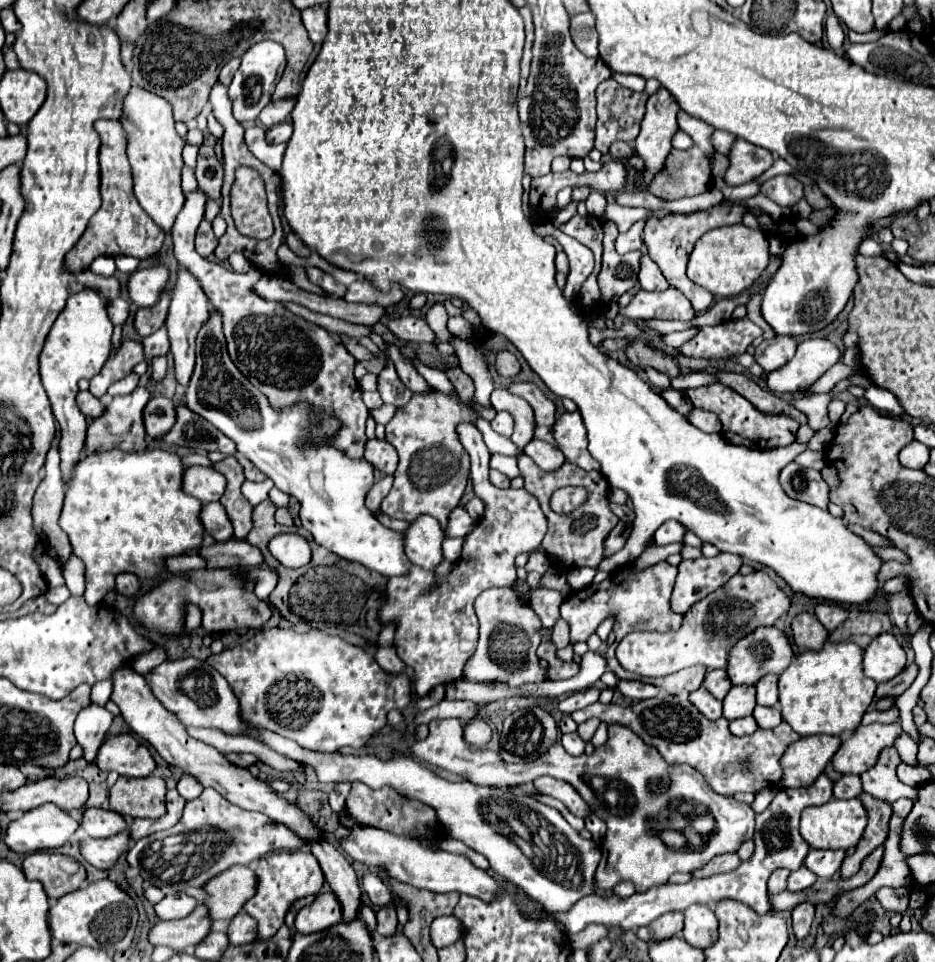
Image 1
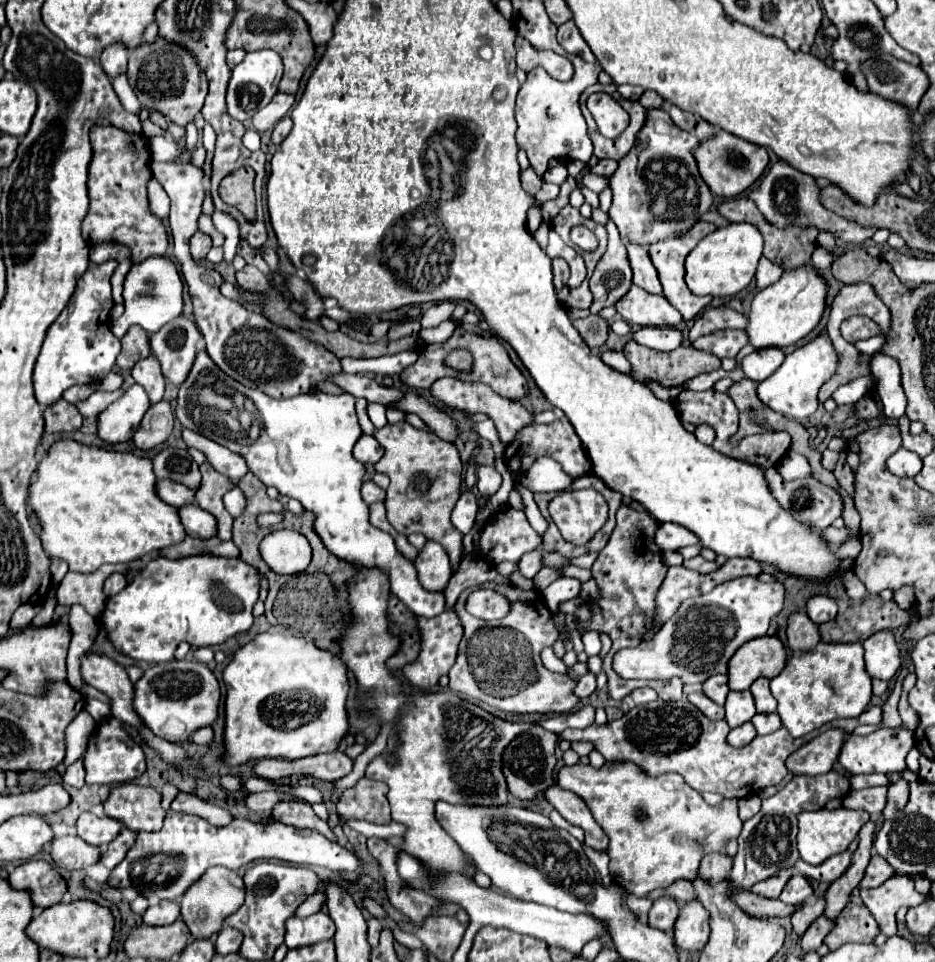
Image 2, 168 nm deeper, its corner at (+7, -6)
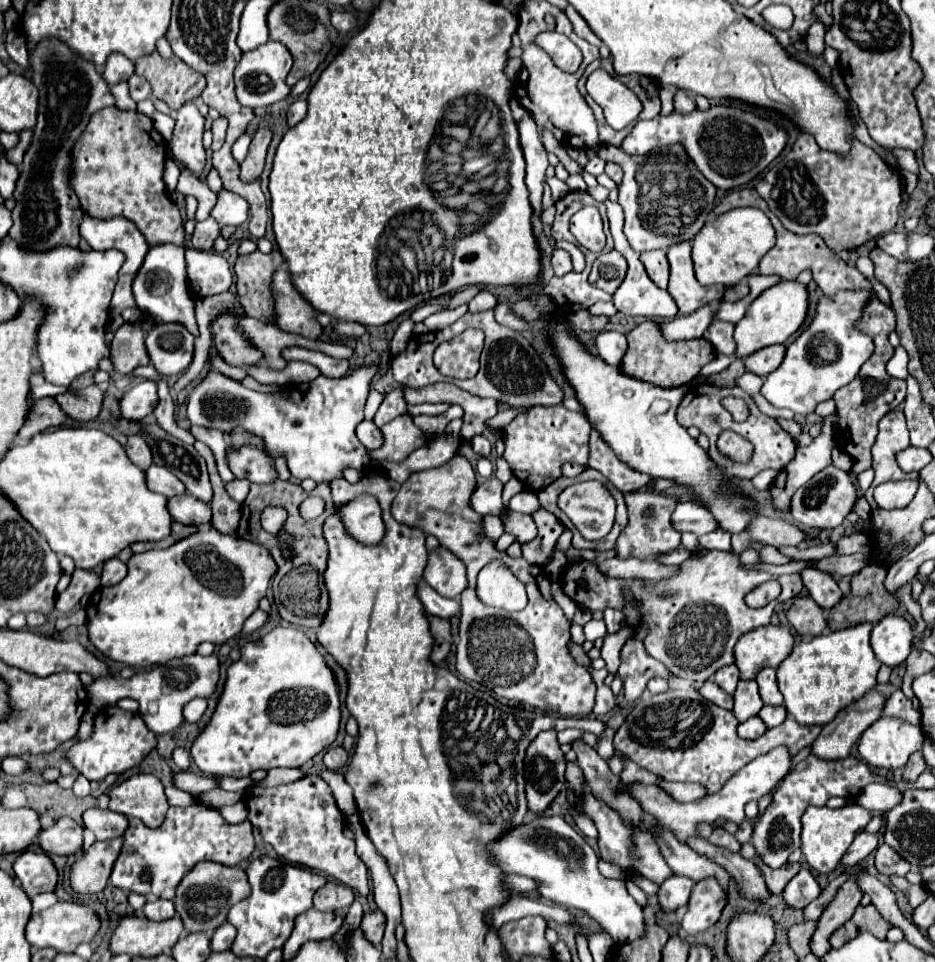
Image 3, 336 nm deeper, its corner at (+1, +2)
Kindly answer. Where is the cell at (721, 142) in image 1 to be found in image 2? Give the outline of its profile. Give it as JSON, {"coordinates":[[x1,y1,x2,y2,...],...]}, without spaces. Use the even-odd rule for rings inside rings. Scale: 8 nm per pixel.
{"coordinates":[[699,118,699,124,697,124,697,128,695,128,695,136,699,138,699,142,711,138,713,134,715,134,715,128,713,128,707,120,701,120,701,118]]}

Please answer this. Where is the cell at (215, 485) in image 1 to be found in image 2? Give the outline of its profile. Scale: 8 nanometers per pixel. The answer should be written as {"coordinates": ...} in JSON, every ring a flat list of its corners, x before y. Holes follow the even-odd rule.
{"coordinates":[[157,480,157,496,165,504,179,508,183,504,191,504,195,492,189,490,187,486,183,486,183,484,173,482,173,480]]}

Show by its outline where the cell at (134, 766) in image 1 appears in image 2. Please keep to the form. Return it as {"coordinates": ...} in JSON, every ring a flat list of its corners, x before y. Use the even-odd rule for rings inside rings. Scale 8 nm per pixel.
{"coordinates":[[111,716,99,722,95,738,89,742,89,748,83,754,83,766,87,772,87,784,121,784,131,782,145,772,145,754,143,748,125,732,123,722]]}

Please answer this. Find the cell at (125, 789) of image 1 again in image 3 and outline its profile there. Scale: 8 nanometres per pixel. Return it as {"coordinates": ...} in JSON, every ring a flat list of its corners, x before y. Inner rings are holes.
{"coordinates":[[135,774,115,784,109,798,109,810,125,814,127,818,139,818,149,828,163,824,169,810,163,784,153,774]]}

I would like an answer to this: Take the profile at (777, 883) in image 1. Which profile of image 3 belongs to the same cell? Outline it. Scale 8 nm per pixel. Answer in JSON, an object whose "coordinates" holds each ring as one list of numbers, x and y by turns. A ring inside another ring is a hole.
{"coordinates":[[797,862,795,864,785,864,783,868,777,868,777,870,763,868,763,866,759,866,759,868,763,872,763,878,765,878,765,884,767,884,769,892,775,894,775,896,779,896,783,892,785,884,801,870,801,864,797,864]]}

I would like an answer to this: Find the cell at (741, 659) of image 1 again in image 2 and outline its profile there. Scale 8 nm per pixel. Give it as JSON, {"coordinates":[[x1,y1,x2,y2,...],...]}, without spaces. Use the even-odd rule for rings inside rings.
{"coordinates":[[777,636,749,640,733,660,729,660,729,688,747,690,757,678,775,678,787,660,787,650]]}

